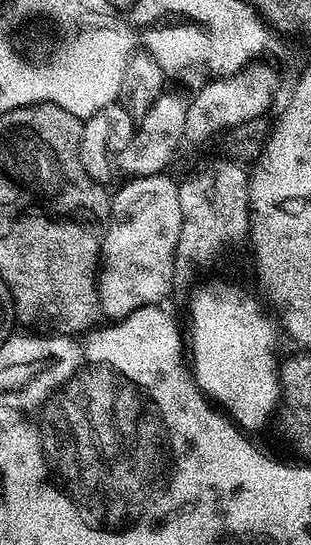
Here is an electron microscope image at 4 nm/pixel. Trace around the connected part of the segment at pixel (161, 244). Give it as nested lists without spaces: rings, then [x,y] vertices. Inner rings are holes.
[[[170,174],[135,176],[113,193],[110,202],[110,223],[104,237],[104,271],[100,276],[98,294],[102,297],[102,311],[110,318],[121,318],[144,306],[161,305],[162,299],[174,288],[174,257],[178,254],[178,239],[182,229],[179,181]]]

